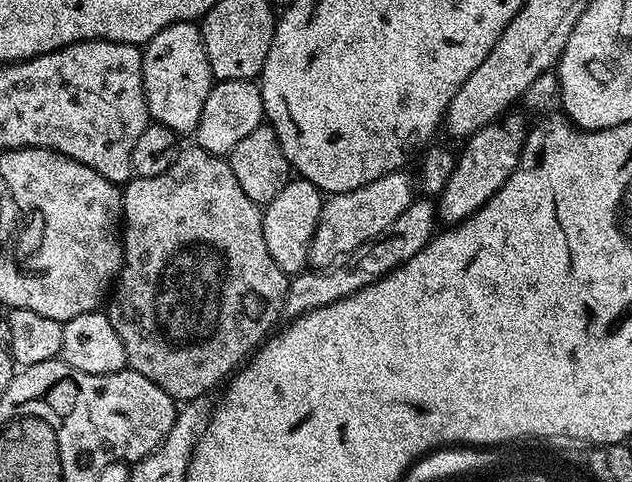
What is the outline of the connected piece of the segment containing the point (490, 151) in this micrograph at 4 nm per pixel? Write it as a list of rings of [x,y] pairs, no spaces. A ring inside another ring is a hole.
[[[503,115],[497,122],[484,126],[465,141],[466,149],[457,153],[452,174],[436,204],[443,225],[453,226],[477,212],[480,206],[484,206],[484,202],[488,202],[488,198],[492,198],[492,194],[496,194],[496,190],[504,186],[518,165],[528,123],[524,117],[514,115]]]

